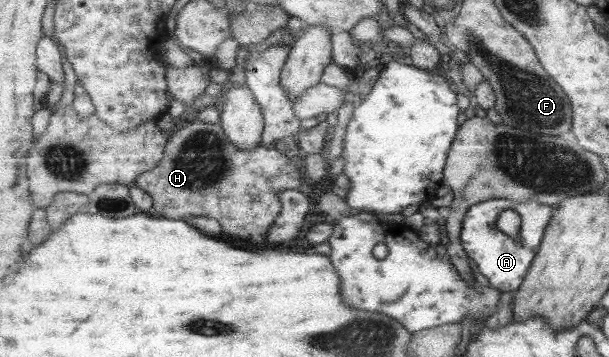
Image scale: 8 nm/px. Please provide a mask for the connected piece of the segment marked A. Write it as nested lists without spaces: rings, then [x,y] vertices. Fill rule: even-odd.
[[[500,198],[478,202],[467,209],[462,222],[461,243],[467,253],[468,260],[472,259],[479,273],[487,277],[490,285],[499,291],[515,291],[523,281],[527,270],[537,255],[544,231],[553,216],[553,208],[533,200],[515,202]],[[505,209],[513,209],[521,217],[520,239],[515,241],[496,227],[499,214]]]

